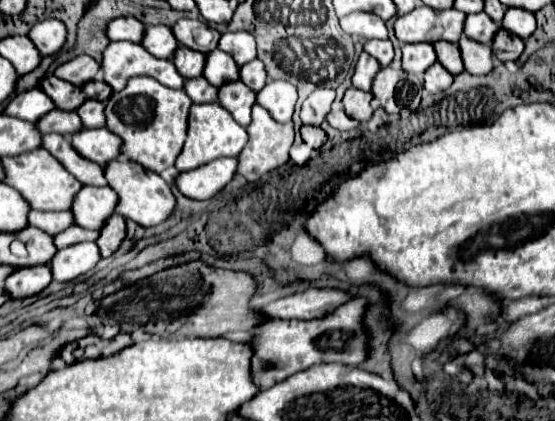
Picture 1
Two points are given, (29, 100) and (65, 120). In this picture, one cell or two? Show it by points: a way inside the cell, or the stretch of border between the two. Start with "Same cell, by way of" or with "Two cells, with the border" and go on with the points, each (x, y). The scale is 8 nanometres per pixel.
Two cells, with the border (37, 122), (37, 120), (42, 119), (44, 115), (47, 115), (48, 113), (50, 113), (50, 111), (53, 111), (57, 108)

